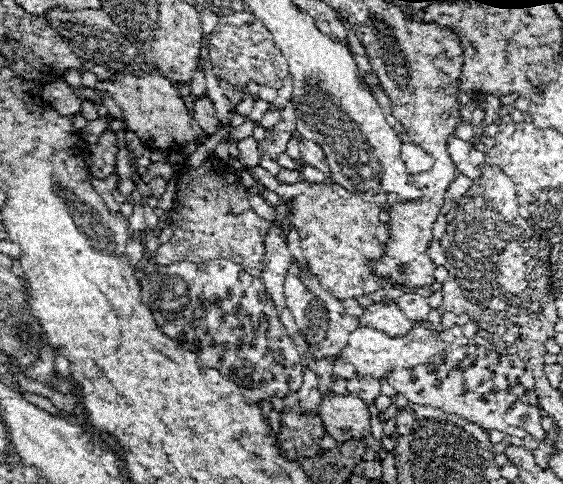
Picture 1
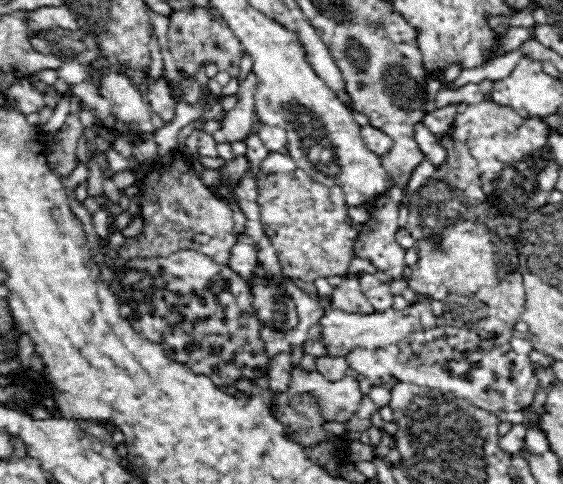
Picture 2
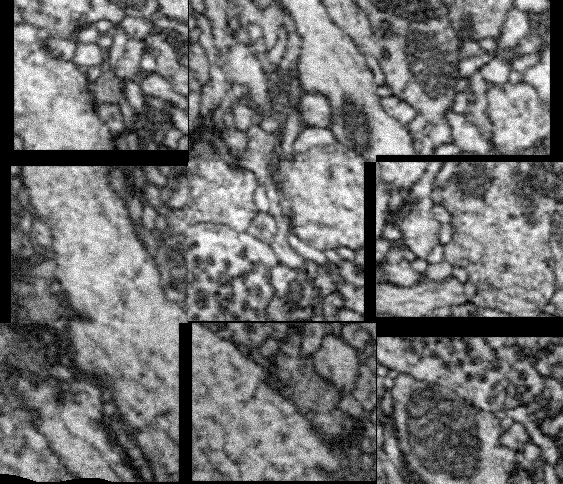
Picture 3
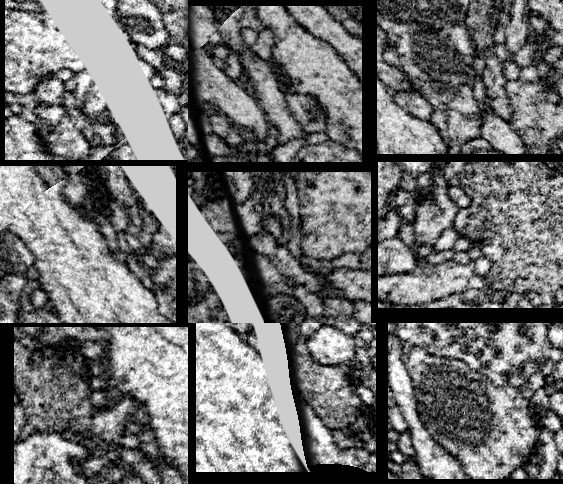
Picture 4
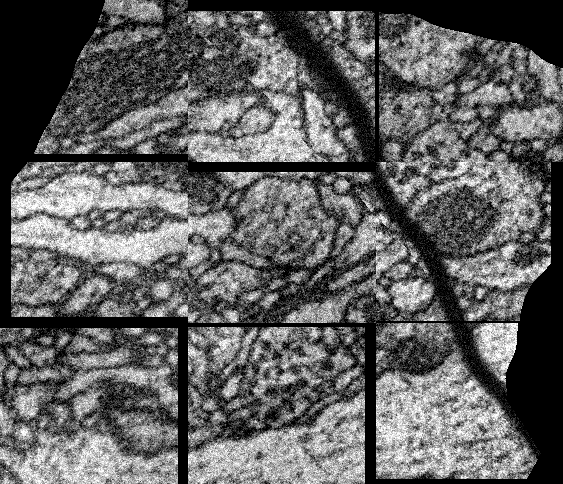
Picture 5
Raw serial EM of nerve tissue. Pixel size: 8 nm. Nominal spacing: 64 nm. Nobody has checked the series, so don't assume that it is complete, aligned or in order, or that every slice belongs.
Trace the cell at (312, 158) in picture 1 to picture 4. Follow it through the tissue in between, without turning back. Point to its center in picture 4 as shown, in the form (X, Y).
(302, 108)

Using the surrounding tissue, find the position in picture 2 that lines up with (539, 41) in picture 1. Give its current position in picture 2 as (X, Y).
(495, 20)

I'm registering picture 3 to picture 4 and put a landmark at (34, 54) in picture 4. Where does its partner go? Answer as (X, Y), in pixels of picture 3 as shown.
(76, 2)

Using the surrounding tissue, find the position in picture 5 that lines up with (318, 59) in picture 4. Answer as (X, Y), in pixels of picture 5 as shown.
(170, 140)

